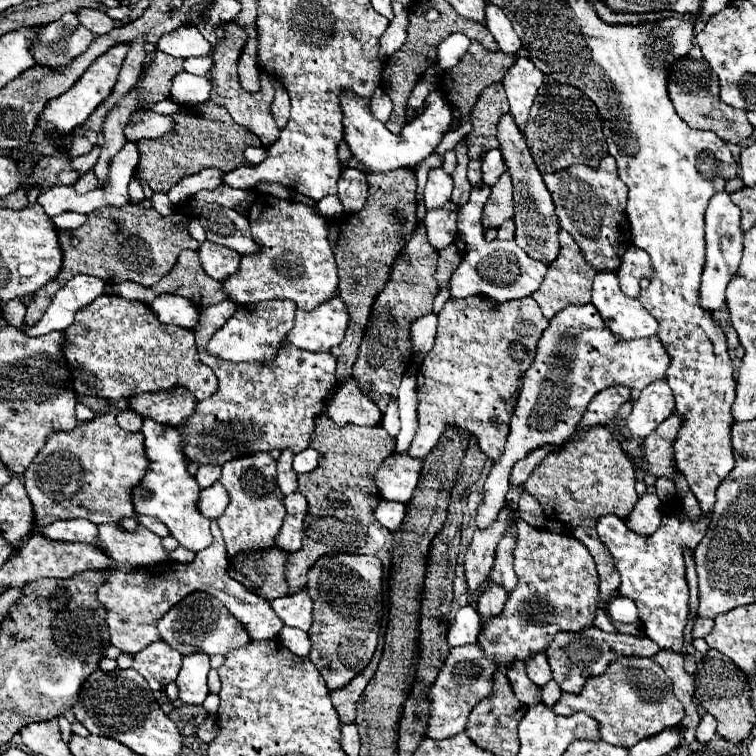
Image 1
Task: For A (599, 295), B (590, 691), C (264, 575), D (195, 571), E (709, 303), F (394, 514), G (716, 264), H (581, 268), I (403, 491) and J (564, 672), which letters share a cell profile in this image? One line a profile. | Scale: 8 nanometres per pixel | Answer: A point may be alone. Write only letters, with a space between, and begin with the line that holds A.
A
B
C
D
E G
F
H
I
J

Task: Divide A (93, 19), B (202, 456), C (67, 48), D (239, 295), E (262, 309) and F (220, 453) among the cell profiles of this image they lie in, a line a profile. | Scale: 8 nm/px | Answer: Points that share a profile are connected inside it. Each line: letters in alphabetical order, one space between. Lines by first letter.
A
B F
C
D
E

